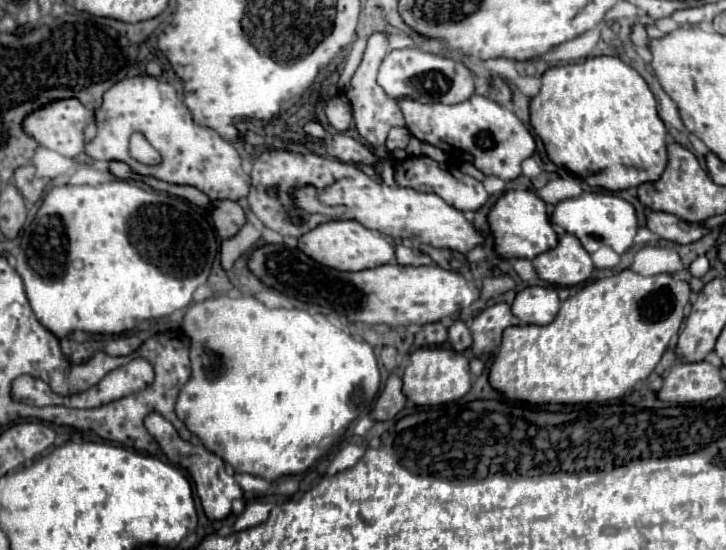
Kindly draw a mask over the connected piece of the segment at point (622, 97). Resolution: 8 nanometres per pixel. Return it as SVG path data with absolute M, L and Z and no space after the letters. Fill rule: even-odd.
M597 56L577 64L553 66L541 82L541 90L529 106L531 126L543 140L553 164L581 178L589 176L585 180L589 186L609 192L639 186L645 180L653 182L661 176L667 166L667 130L659 122L653 94L637 70L617 56ZM643 130L645 134L641 134ZM643 140L649 140L649 144L643 144Z

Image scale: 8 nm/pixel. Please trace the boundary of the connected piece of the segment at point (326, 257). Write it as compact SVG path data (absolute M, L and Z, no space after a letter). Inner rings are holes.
M355 220L319 224L299 238L299 250L311 256L315 262L343 272L359 272L395 262L395 248L379 232L365 228Z

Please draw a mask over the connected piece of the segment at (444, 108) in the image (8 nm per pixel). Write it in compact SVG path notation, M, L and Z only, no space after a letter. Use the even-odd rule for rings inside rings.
M473 94L461 104L419 104L411 98L397 100L409 132L421 142L437 146L439 142L459 150L465 158L469 156L473 166L485 176L497 176L501 180L515 180L521 174L521 162L531 158L535 152L535 140L519 118L497 102Z

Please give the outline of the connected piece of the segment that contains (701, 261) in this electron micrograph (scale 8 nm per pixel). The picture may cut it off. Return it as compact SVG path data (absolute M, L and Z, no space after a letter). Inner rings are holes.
M697 256L697 258L689 264L689 272L691 272L691 276L695 276L695 278L701 278L707 270L709 270L709 262L707 262L705 256Z

